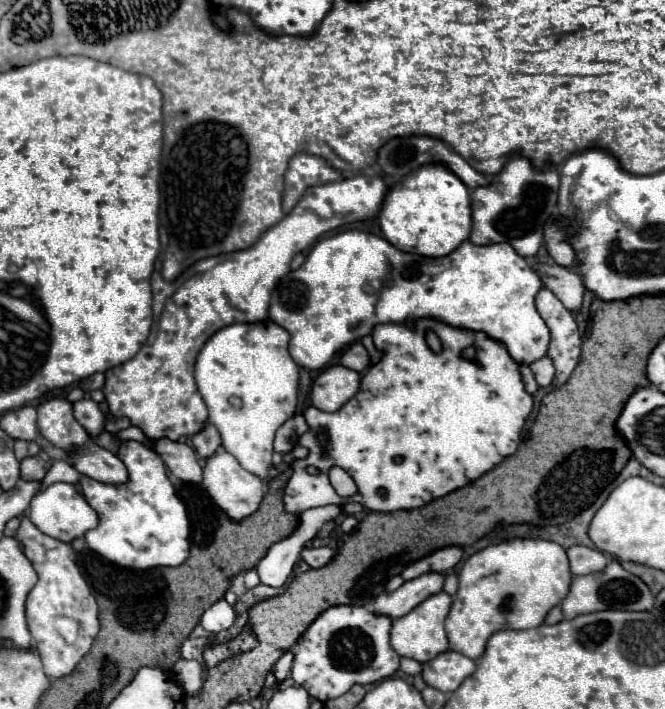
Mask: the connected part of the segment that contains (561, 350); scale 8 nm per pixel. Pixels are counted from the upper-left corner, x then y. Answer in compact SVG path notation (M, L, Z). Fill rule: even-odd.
M541 288L535 298L535 306L547 328L551 330L551 344L547 356L553 360L557 370L553 384L559 386L571 376L573 368L579 362L581 336L572 312L559 302L559 298L551 290Z

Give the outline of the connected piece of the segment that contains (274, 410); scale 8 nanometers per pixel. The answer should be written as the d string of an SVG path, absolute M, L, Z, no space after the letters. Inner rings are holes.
M273 320L255 324L231 324L217 330L201 348L195 362L195 382L209 410L209 422L219 430L223 448L237 458L237 462L251 474L265 478L273 464L273 436L275 430L295 414L297 406L297 382L299 366L287 352L289 334ZM231 398L237 398L241 406L235 406Z

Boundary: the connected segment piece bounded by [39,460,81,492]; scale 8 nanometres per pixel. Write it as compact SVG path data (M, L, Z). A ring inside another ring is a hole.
M57 460L53 462L53 466L49 468L49 472L45 474L45 478L41 480L41 486L39 486L39 492L43 492L47 486L51 484L57 484L57 482L69 482L69 484L75 484L79 482L81 474L69 466L69 462L63 462L63 460Z

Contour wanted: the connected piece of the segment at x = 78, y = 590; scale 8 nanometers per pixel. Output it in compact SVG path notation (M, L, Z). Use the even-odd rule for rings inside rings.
M27 514L21 518L17 530L17 542L23 554L33 564L39 580L27 596L25 616L33 642L41 654L45 674L51 678L63 678L75 670L79 660L91 650L95 636L99 634L99 608L91 594L77 556L69 544L39 532Z

